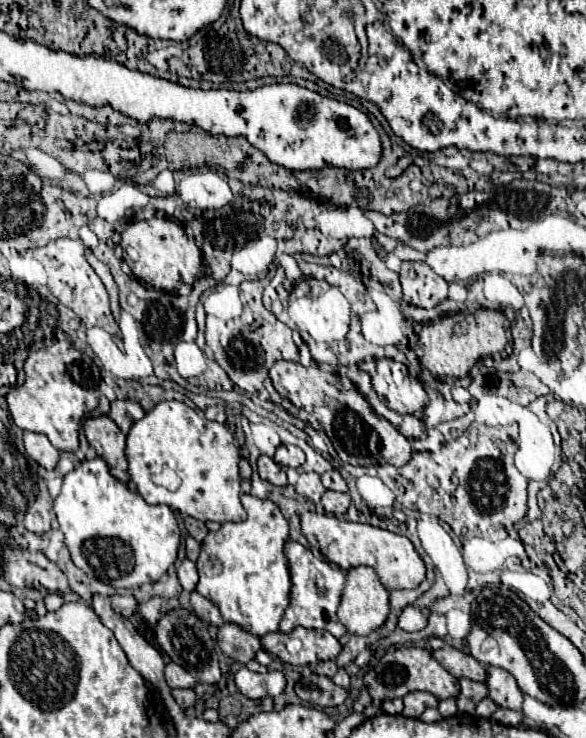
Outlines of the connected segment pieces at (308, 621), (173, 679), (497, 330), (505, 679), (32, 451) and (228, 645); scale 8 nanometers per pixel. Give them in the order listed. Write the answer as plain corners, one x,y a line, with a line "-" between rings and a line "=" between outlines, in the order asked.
286,540
284,556
288,558
292,590
290,590
290,604
280,620
280,632
290,632
296,626
304,626
304,628
314,628
314,630
326,630
336,638
346,634
346,628
340,624
336,616
336,610
340,606
342,588
346,582
344,572
338,566
330,564
328,560
316,558
308,548
304,548
302,544
294,540
=
170,662
166,666
166,682
170,688
194,688
196,680
178,664
=
476,310
474,314
454,314
454,316
444,316
436,322
424,324
420,332
420,362
432,372
434,378
446,380
446,378
464,378
468,376
470,368
486,356
498,354
506,348
506,344
511,340
511,323
506,320
506,316
498,310
=
490,666
486,670
486,686
488,686
488,698
494,700
498,706
512,710
522,708
522,692
514,676
508,674
506,670
=
24,432
24,448
26,448
28,456
34,458
46,470
54,470
56,468
60,452
50,444
50,440
44,434
=
230,622
218,630
218,646
228,658
232,658
240,664
254,660
256,652
262,648
260,640
256,636
248,634
246,630
242,630
240,626
230,624

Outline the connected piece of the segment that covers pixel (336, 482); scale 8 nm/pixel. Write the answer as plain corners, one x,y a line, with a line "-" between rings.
330,470
322,476
322,484
328,488
328,490
334,490
334,492
348,492
348,486
344,482
344,478
340,476
338,470

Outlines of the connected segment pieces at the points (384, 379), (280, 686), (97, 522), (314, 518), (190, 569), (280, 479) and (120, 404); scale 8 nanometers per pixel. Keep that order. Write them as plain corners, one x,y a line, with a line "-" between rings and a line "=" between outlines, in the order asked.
390,358
378,360
372,386
378,396
386,398
386,404
400,414
422,412
428,404
428,396
422,384
418,380
410,380
408,368
=
242,666
236,672
234,680
236,680
238,690
252,700
260,700
266,696
278,696
284,692
284,686
286,686
282,672
274,670
274,672
258,674
258,672
250,672
246,666
=
102,458
84,460
64,476
62,492
54,500
54,510
74,564
104,584
114,588
132,588
146,582
156,582
168,570
168,566
176,562
180,528
174,512
166,504
148,504
138,492
130,492
126,484
110,474
=
306,512
302,514
302,534
308,538
312,548
320,548
320,552
336,562
342,570
356,566
370,566
378,574
380,582
388,590
410,590
416,588
426,578
426,566
420,554
414,550
412,542
406,536
374,528
370,524
354,524
348,520
338,520
336,516
=
186,558
180,564
180,568
178,568
178,580
180,580
182,588
188,590
188,592
192,592
196,588
196,584
198,584
198,572
196,572
196,564
192,560
=
260,456
258,458
258,474
260,474
262,480
268,480
274,486
288,486
286,468
276,464
270,456
=
116,400
112,402
112,408
108,412
108,416
118,424
118,428
128,434
130,426
140,420
146,412
142,410
142,406
138,402
132,402
132,400

